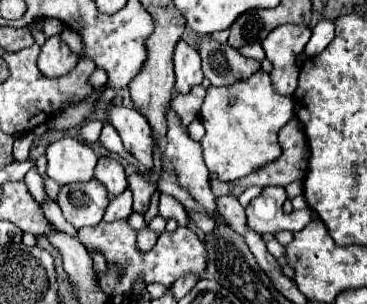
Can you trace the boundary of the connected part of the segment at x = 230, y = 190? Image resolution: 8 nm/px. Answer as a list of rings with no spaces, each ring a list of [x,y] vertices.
[[[293,117],[287,125],[279,132],[278,141],[283,149],[281,157],[269,165],[263,165],[263,169],[249,173],[247,177],[241,177],[237,181],[219,181],[213,179],[213,193],[217,197],[221,195],[241,195],[245,187],[249,185],[289,185],[297,179],[303,177],[305,167],[307,167],[307,145],[305,145],[305,135],[301,131],[301,125],[297,121],[297,117]]]

